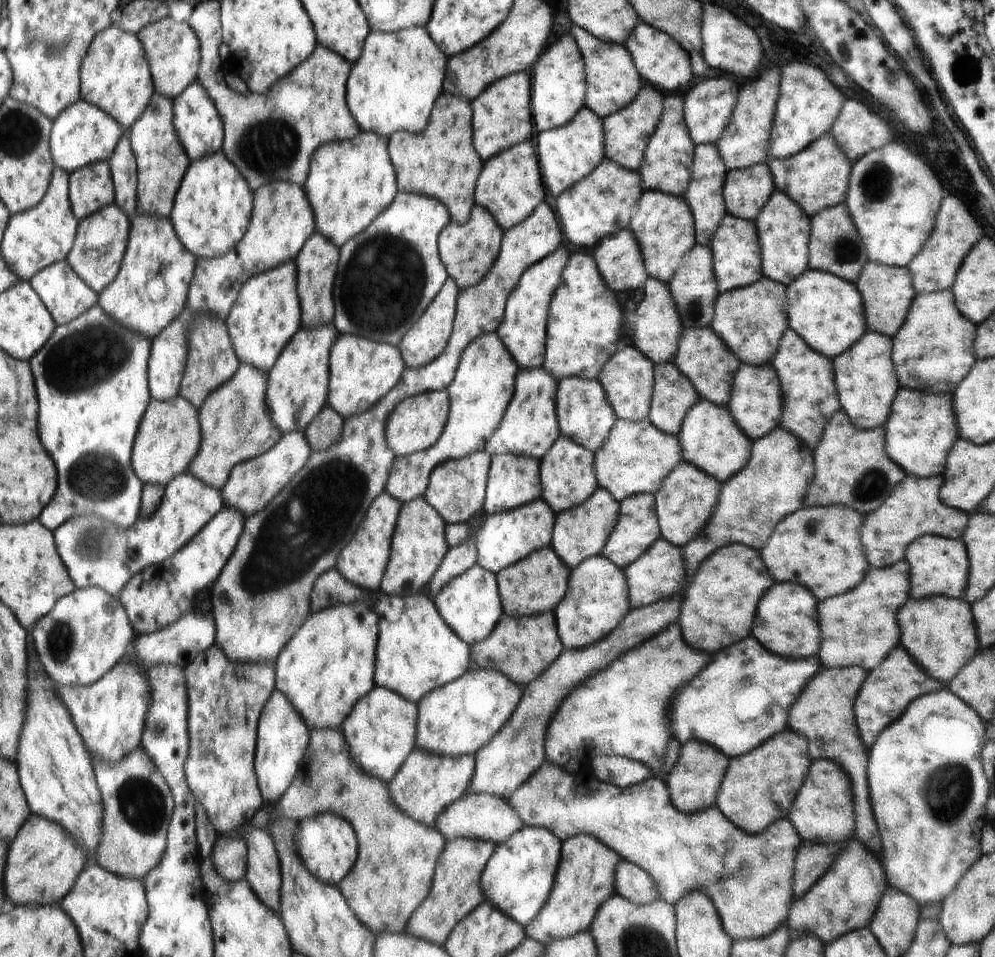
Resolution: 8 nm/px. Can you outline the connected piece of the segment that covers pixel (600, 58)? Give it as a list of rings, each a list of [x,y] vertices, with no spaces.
[[[574,26],[571,34],[581,47],[584,68],[586,68],[586,106],[603,119],[632,104],[637,94],[641,92],[642,84],[640,84],[641,74],[638,74],[637,68],[634,68],[635,62],[632,62],[629,49],[615,42],[597,39],[590,34],[590,31],[579,26]]]

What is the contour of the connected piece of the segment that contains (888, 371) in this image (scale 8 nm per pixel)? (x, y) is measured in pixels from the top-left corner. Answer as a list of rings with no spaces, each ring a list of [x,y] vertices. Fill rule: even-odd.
[[[868,331],[852,348],[832,359],[842,408],[851,422],[862,430],[884,427],[892,414],[893,401],[900,392],[891,350],[890,337]]]

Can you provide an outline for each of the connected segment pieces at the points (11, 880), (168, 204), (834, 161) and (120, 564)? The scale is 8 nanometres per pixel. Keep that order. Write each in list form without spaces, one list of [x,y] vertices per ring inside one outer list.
[[[33,815],[9,850],[5,876],[9,907],[62,905],[89,863],[89,852],[66,828],[49,818]]]
[[[155,92],[149,109],[140,117],[140,120],[129,130],[134,150],[139,162],[139,206],[140,215],[157,215],[169,218],[173,212],[175,194],[179,189],[183,176],[189,167],[191,159],[187,154],[174,126],[173,100]]]
[[[829,132],[808,145],[800,154],[785,159],[772,159],[767,165],[772,169],[776,191],[785,192],[797,202],[808,218],[820,213],[822,209],[841,205],[848,196],[853,165]]]
[[[182,473],[174,477],[168,485],[154,514],[141,515],[136,526],[123,529],[119,524],[113,523],[102,515],[76,517],[66,522],[60,529],[55,530],[58,548],[62,558],[69,568],[78,589],[99,586],[113,594],[116,598],[122,598],[123,590],[132,582],[134,576],[146,569],[160,564],[162,561],[180,552],[181,548],[214,518],[214,515],[225,507],[221,492],[190,473]]]

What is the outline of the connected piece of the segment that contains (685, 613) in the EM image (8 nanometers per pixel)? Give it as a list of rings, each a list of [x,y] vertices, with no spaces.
[[[736,543],[720,547],[698,567],[697,573],[684,590],[680,620],[677,623],[681,626],[681,630],[686,630],[686,642],[690,642],[690,646],[698,646],[698,650],[704,650],[712,657],[734,642],[742,641],[746,636],[750,637],[752,624],[755,624],[754,616],[757,616],[756,608],[760,608],[758,602],[761,602],[761,598],[774,584],[776,582],[773,575],[769,573],[759,551]]]

